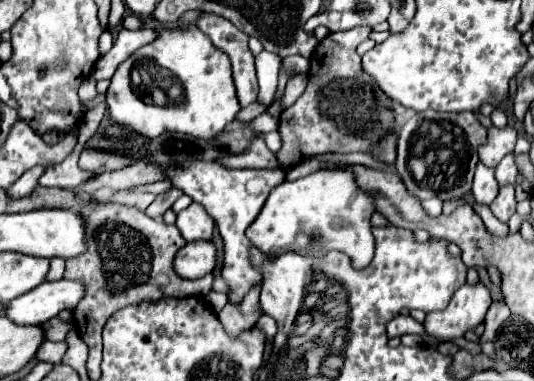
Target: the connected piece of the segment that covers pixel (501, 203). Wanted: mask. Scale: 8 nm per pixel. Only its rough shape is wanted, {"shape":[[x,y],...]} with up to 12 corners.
{"shape":[[515,186],[499,188],[489,204],[495,218],[507,222],[515,214]]}

